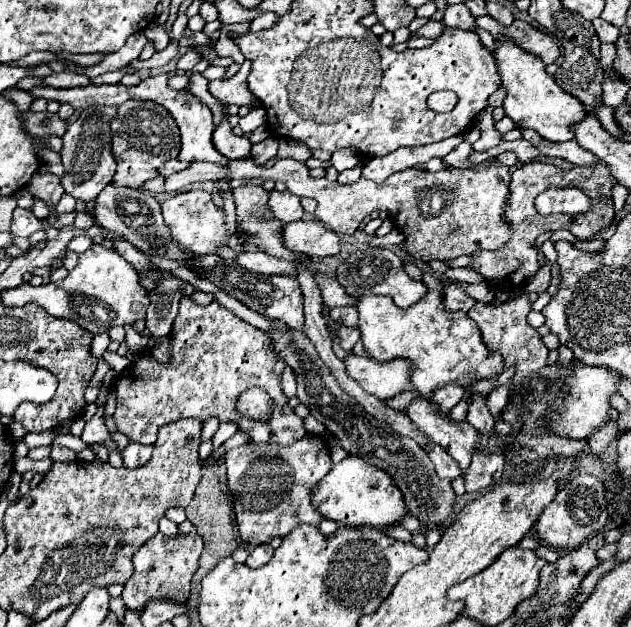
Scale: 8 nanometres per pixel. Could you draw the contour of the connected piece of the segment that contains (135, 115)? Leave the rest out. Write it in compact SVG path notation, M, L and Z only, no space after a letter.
M126 101L118 107L112 123L112 151L118 163L112 185L116 187L142 187L144 181L158 175L158 167L180 153L180 131L172 115L158 107L154 101Z

